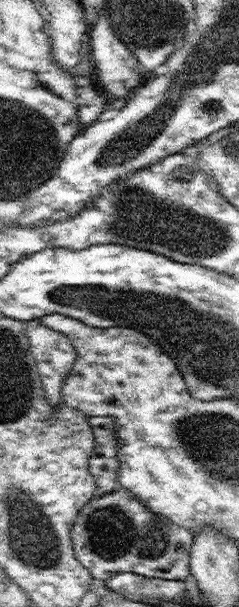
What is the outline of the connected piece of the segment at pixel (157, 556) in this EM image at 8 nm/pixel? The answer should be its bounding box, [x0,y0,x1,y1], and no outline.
[70,418,194,582]

